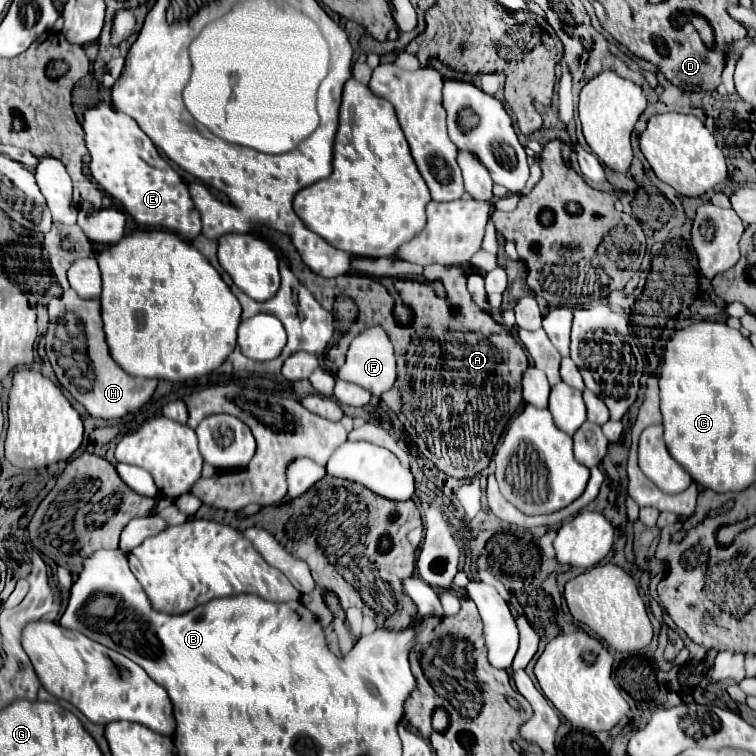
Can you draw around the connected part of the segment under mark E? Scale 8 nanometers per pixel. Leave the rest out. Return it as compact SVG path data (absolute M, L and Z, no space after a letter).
M99 102L85 110L81 126L91 156L89 172L125 214L129 214L137 224L171 230L187 240L201 234L201 218L191 202L187 186L169 162L161 158L155 144L131 116L119 112L111 102Z

